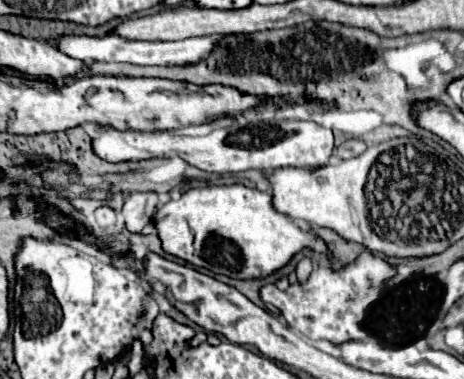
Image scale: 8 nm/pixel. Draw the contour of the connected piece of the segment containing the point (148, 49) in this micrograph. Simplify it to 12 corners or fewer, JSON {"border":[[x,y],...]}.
{"border":[[60,36],[52,44],[82,62],[194,64],[222,36],[130,42]]}

